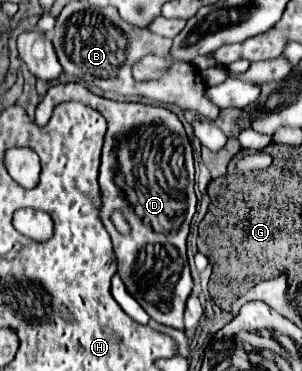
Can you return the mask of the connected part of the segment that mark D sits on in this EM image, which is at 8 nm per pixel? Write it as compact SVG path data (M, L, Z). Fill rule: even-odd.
M58 84L52 86L48 90L48 94L44 96L44 100L38 104L36 108L36 124L38 126L46 126L52 110L56 108L56 104L62 104L66 100L74 100L74 102L82 102L86 106L92 106L94 110L98 110L106 122L108 122L108 130L104 134L104 148L102 148L102 164L100 164L100 190L102 190L102 210L100 210L100 218L108 230L108 234L112 236L114 242L114 252L116 252L116 260L118 260L118 276L122 278L126 290L138 300L138 304L148 312L150 318L154 318L160 324L166 326L178 326L178 330L184 330L184 322L182 322L182 314L184 314L184 306L186 306L186 298L192 292L192 276L190 276L190 266L188 266L188 258L186 258L186 238L190 232L190 222L192 216L196 212L196 194L194 194L194 160L192 160L192 146L190 140L184 132L184 126L180 124L180 120L176 118L176 114L172 114L166 108L160 106L146 106L146 104L134 104L134 102L114 102L114 100L106 100L100 98L92 92L88 92L82 84ZM140 126L154 126L154 130L162 128L166 132L166 136L170 134L170 142L172 142L172 134L176 132L176 146L172 146L174 150L168 152L168 140L162 140L162 150L168 154L168 162L166 162L166 176L162 174L160 164L158 166L158 174L150 176L142 174L138 176L138 184L140 186L132 186L132 182L124 182L124 176L120 176L120 162L118 162L118 146L120 146L120 136L126 136L128 132L136 132L136 128ZM120 210L126 218L126 222L130 224L130 234L120 234L116 230L116 226L112 224L110 216L112 212Z

